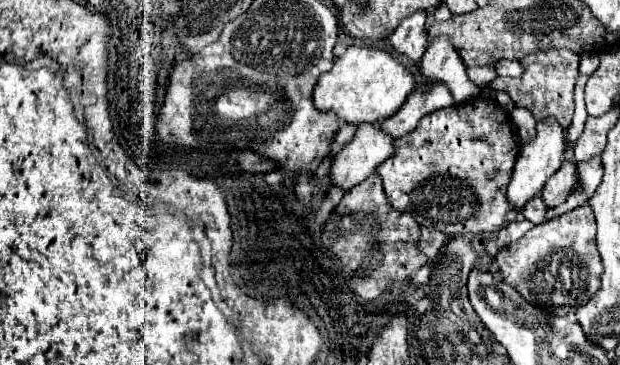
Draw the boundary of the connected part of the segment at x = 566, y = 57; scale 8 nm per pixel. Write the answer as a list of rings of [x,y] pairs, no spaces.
[[[548,50],[548,52],[536,52],[530,56],[524,56],[522,66],[524,74],[520,78],[496,78],[492,80],[494,90],[506,90],[516,106],[528,108],[536,120],[554,116],[564,128],[570,126],[572,114],[574,114],[574,86],[578,78],[578,62],[580,56],[568,50]]]

